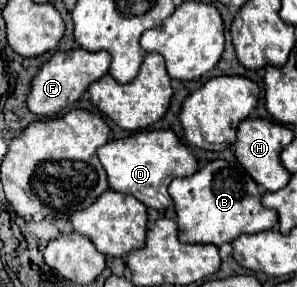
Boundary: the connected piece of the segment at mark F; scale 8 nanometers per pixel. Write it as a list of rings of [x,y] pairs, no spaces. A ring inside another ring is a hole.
[[[80,47],[70,51],[58,51],[32,77],[26,105],[34,115],[56,115],[68,103],[78,101],[78,97],[88,89],[88,85],[100,79],[108,71],[108,67],[110,67],[110,55],[106,51],[88,53],[86,49]]]

